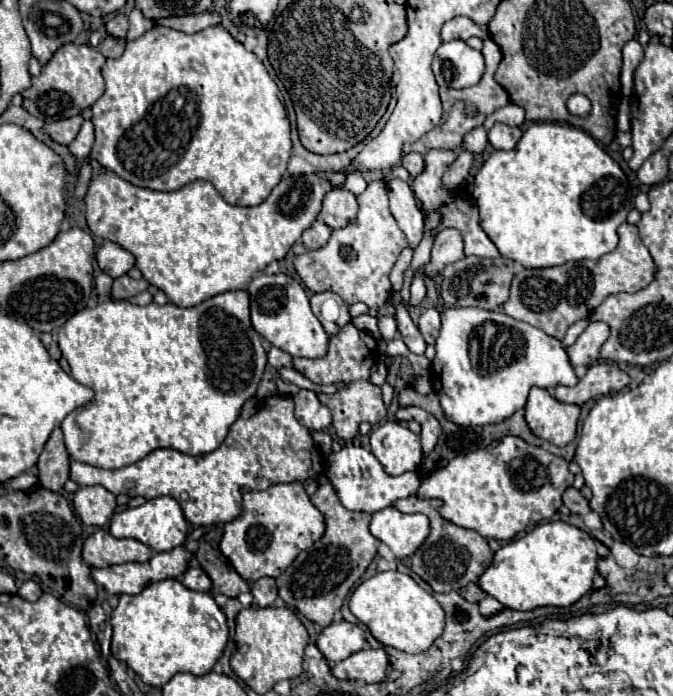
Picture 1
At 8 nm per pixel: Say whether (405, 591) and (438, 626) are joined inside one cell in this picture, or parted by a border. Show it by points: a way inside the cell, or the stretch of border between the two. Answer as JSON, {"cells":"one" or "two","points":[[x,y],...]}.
{"cells":"one","points":[[416,596],[427,621]]}

